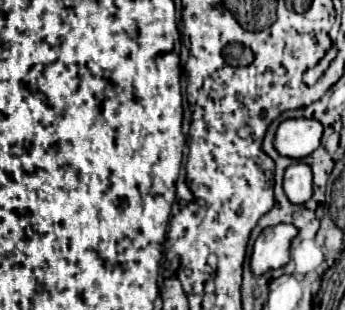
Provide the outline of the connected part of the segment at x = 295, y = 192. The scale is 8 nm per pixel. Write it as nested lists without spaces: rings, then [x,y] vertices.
[[[294,163],[284,173],[284,193],[292,203],[306,203],[312,197],[312,169],[306,163]]]

